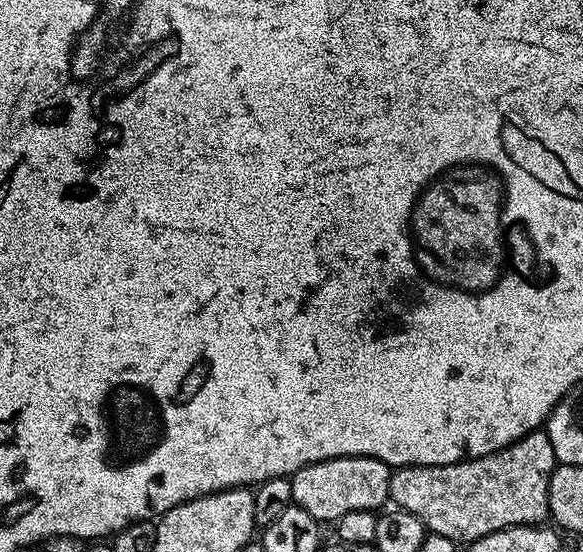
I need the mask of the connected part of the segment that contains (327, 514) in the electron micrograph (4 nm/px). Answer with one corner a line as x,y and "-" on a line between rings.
341,456
331,460
322,459
309,464
289,477
292,486
293,507
308,510
313,520
338,521
352,510
368,510
377,513
382,503
390,500
391,465
371,456

